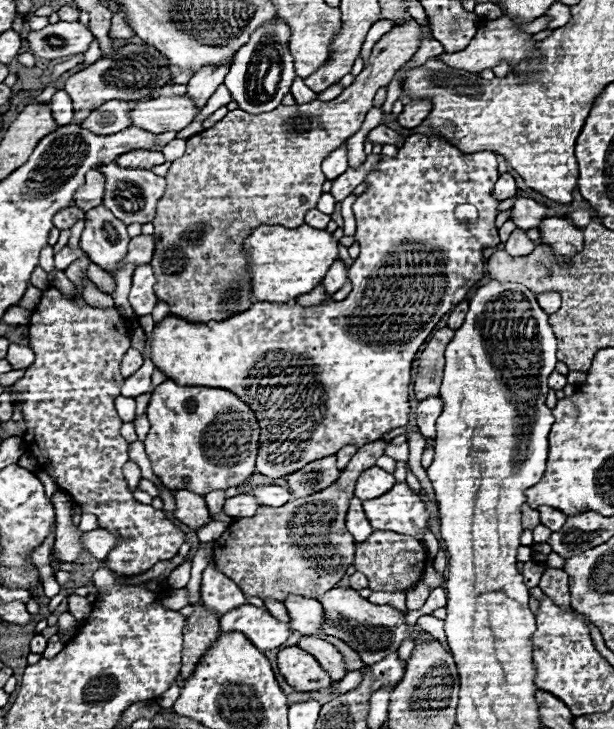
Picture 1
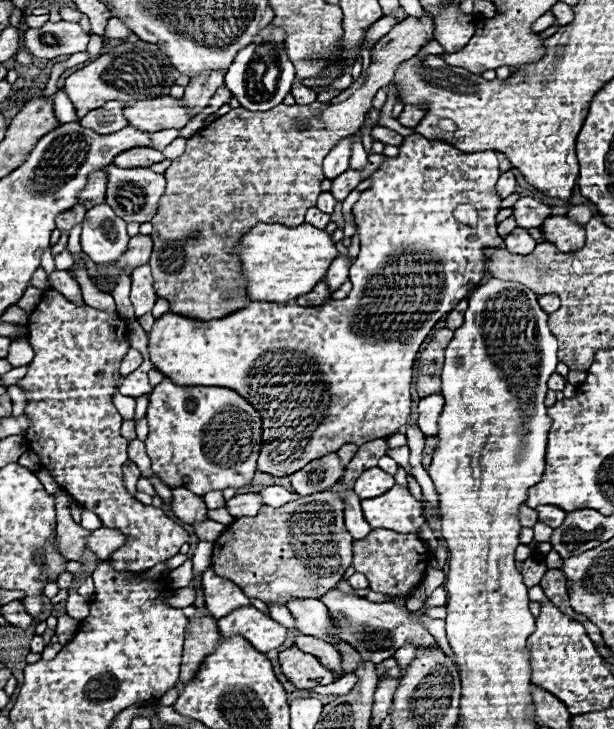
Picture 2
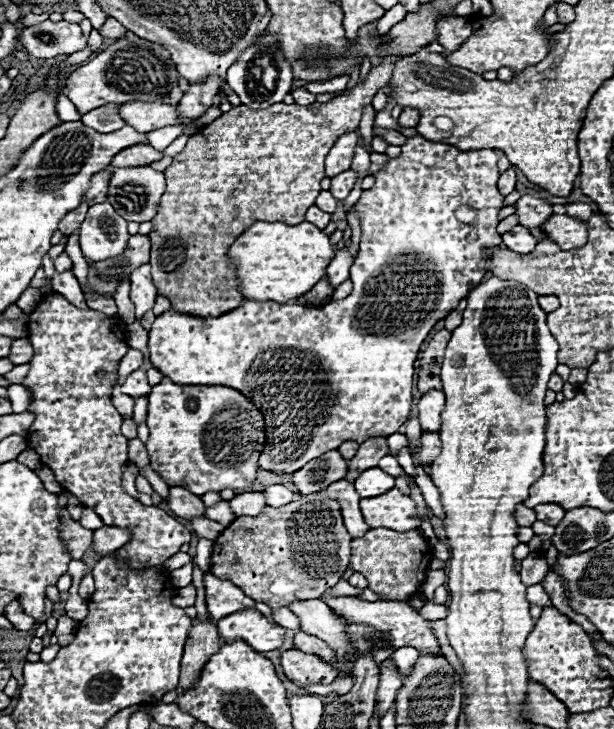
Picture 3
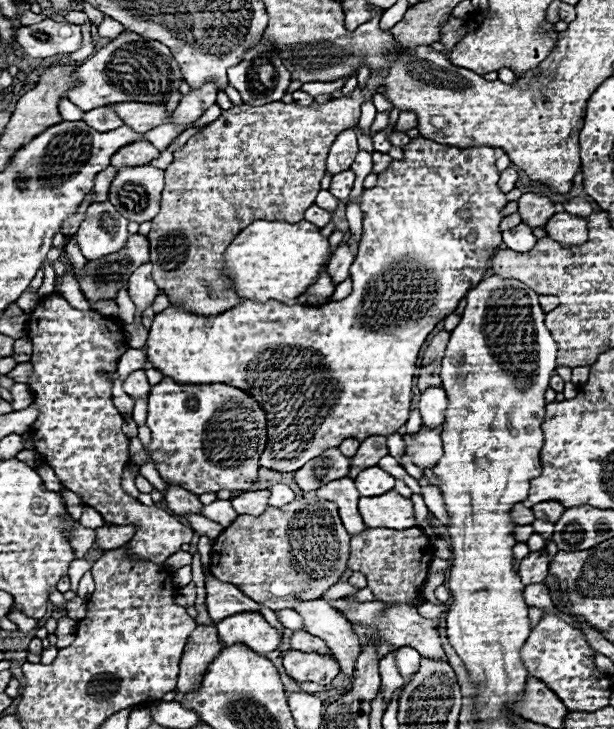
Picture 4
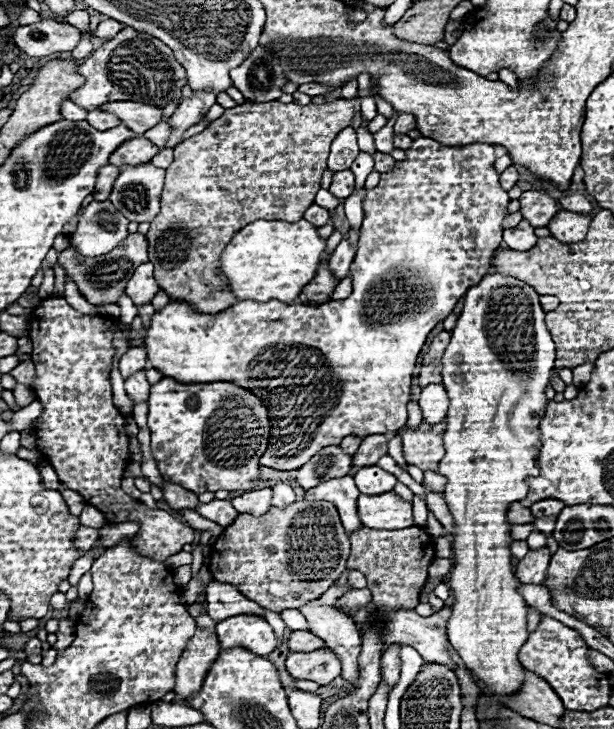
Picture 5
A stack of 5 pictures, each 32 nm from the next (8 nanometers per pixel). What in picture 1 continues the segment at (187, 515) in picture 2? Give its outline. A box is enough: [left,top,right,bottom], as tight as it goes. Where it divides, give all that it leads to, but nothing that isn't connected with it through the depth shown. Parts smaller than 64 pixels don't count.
[174,490,212,530]

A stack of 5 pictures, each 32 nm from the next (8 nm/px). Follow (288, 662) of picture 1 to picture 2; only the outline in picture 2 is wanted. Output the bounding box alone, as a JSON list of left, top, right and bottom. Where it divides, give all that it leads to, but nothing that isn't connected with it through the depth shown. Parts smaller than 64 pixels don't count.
[278,646,334,690]

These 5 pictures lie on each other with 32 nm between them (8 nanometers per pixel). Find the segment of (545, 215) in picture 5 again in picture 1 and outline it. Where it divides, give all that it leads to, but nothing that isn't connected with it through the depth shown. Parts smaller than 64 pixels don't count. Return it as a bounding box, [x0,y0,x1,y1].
[510,198,546,230]

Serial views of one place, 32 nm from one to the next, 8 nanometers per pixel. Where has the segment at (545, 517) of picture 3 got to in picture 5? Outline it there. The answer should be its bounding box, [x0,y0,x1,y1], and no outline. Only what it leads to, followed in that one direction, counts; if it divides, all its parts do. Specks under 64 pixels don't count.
[530,500,564,518]

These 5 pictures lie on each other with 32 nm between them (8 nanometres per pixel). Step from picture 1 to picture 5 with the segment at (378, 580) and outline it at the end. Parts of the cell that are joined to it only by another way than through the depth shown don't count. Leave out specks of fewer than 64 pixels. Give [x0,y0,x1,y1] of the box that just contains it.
[348,528,434,614]

